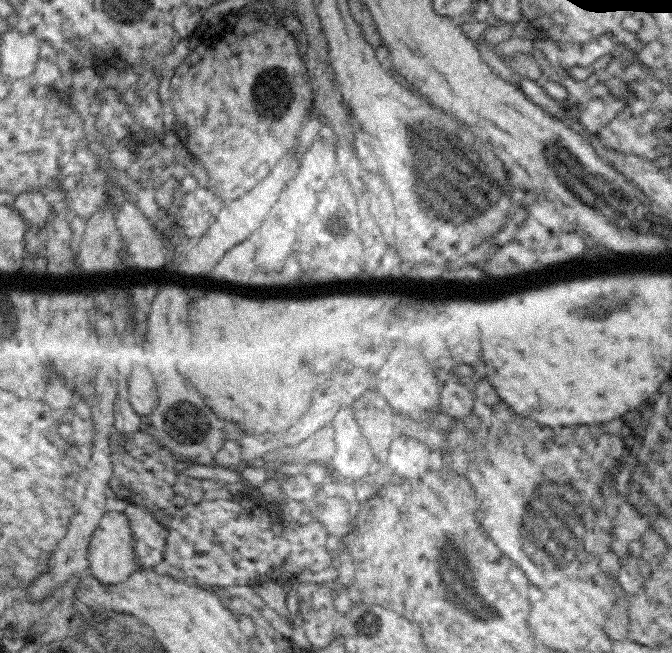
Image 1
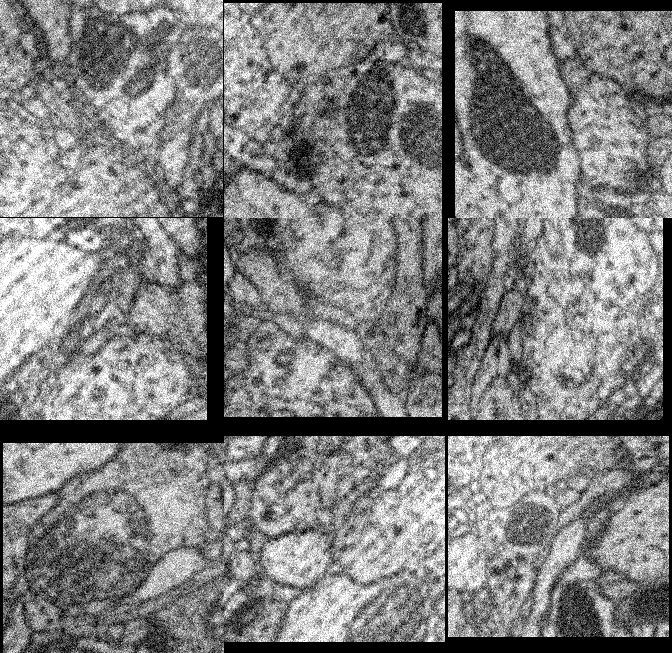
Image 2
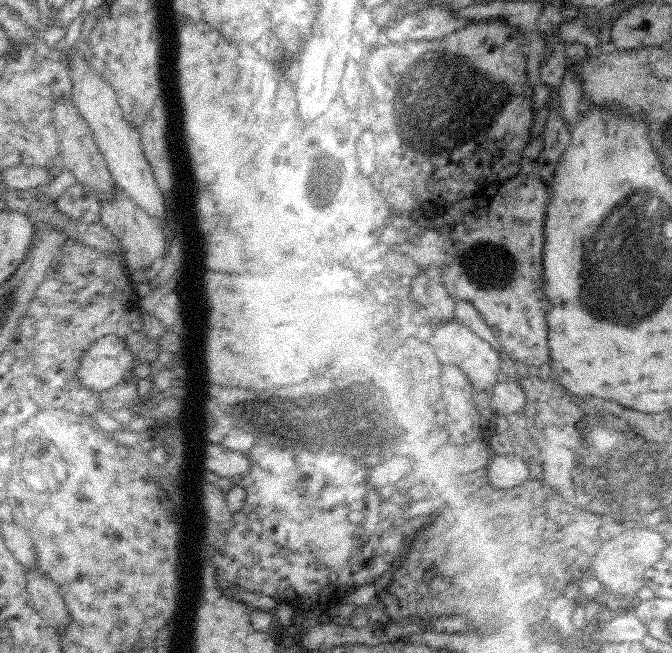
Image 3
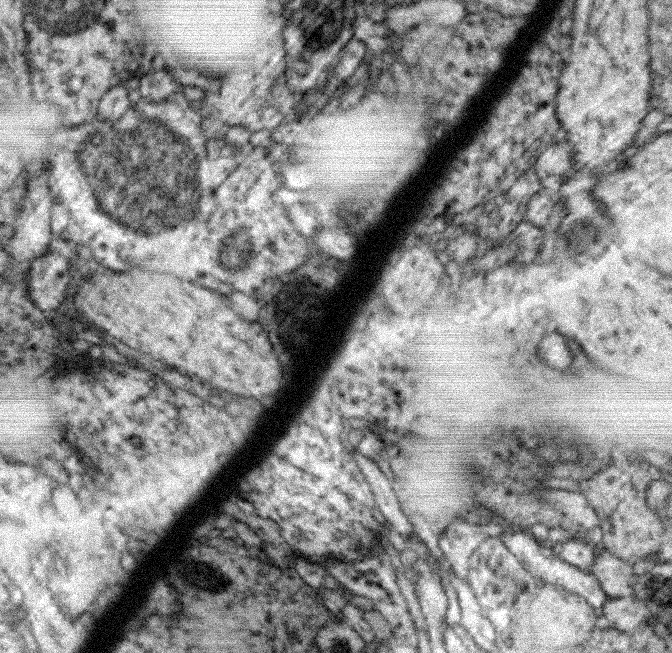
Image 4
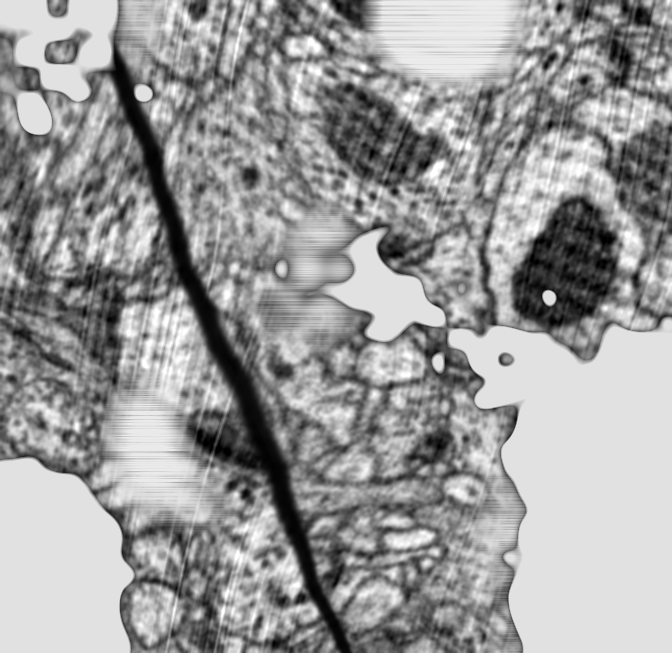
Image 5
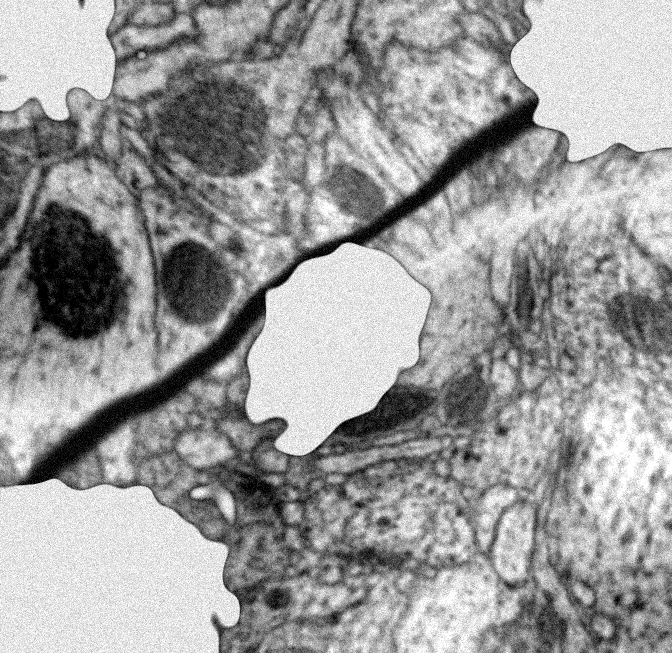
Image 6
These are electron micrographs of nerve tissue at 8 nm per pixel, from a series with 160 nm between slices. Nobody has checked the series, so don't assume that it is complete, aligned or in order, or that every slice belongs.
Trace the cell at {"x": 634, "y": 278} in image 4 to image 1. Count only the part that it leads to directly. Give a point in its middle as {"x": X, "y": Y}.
{"x": 583, "y": 330}

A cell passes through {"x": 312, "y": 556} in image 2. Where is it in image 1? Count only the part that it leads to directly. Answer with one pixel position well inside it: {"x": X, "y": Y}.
{"x": 109, "y": 553}

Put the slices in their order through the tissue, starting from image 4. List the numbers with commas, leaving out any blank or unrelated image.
4, 2, 5, 3, 6, 1

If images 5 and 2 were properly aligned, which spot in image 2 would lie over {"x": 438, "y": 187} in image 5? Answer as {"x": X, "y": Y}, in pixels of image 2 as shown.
{"x": 610, "y": 17}

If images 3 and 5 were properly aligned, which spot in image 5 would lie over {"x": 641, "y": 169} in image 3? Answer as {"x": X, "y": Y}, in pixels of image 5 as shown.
{"x": 571, "y": 196}

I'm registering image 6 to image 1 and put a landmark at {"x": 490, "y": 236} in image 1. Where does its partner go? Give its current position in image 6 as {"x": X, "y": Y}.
{"x": 193, "y": 180}

